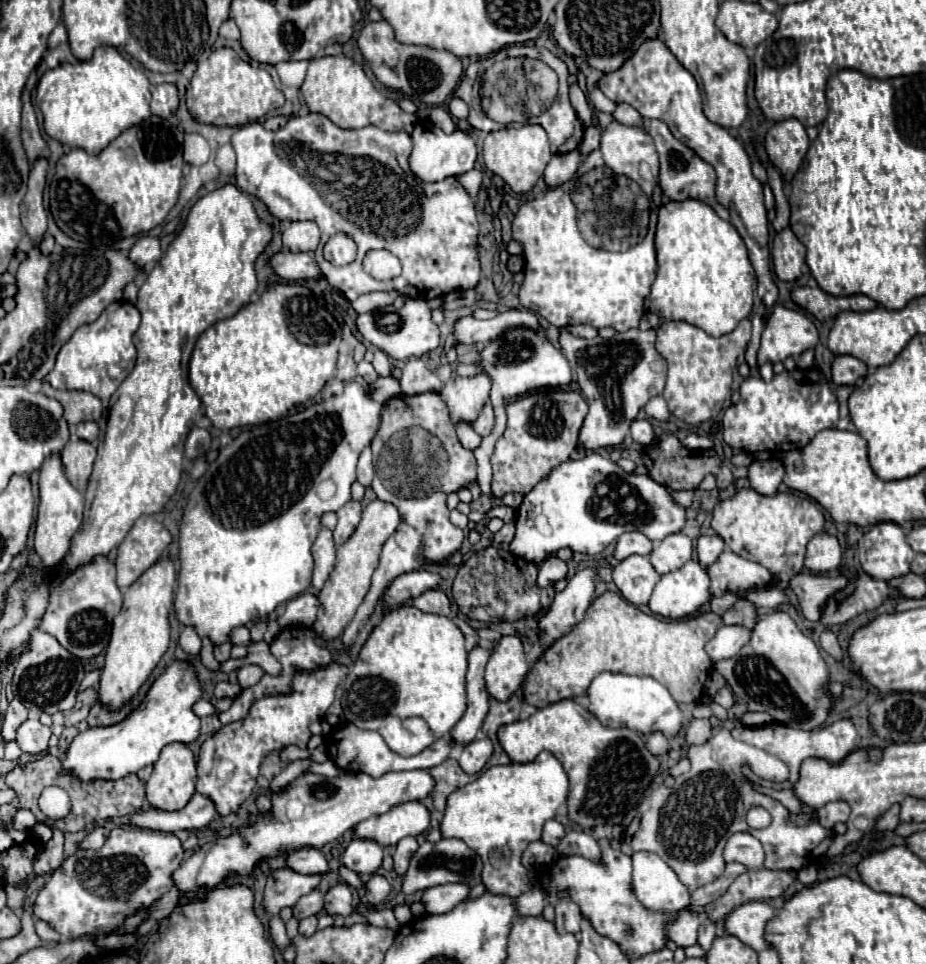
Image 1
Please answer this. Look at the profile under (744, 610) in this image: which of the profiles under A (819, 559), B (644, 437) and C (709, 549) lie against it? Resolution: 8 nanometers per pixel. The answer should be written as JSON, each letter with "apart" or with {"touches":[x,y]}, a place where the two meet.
{"A":"apart","B":"apart","C":"apart"}

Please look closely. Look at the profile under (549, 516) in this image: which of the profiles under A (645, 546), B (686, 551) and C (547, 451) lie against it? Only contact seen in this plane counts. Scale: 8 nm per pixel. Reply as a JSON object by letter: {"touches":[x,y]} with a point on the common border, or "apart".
{"A":{"touches":[638,532]},"B":{"touches":[667,536]},"C":{"touches":[545,476]}}

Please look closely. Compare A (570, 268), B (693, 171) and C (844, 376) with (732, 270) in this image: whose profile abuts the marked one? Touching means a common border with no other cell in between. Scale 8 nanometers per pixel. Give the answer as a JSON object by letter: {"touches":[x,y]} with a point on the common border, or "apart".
{"A":{"touches":[654,279]},"B":{"touches":[702,202]},"C":"apart"}

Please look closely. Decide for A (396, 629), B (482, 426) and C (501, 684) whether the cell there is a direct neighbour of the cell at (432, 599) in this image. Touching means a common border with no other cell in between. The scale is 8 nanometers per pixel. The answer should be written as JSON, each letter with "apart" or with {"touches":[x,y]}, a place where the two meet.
{"A":{"touches":[427,612]},"B":"apart","C":"apart"}

